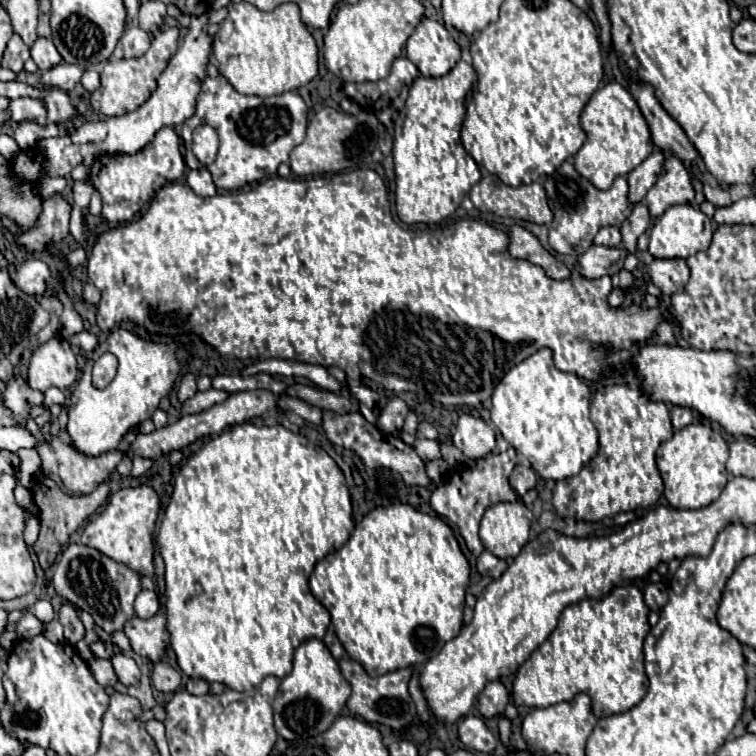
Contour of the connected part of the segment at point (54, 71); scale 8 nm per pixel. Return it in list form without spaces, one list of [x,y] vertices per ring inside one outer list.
[[[58,64],[54,68],[50,68],[48,72],[44,72],[40,78],[42,78],[42,84],[44,86],[54,86],[54,88],[62,88],[62,90],[74,90],[74,86],[80,82],[84,70],[80,66],[74,66],[74,64]]]

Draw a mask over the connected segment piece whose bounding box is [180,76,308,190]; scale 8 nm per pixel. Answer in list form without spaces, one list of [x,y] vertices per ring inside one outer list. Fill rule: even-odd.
[[[222,76],[204,78],[198,94],[198,112],[182,124],[180,137],[186,146],[186,166],[200,168],[202,162],[192,152],[192,128],[208,124],[218,132],[220,148],[216,160],[204,168],[210,170],[218,190],[238,190],[244,184],[252,184],[264,176],[276,174],[282,162],[288,162],[288,154],[306,136],[306,104],[296,90],[278,96],[242,96]]]

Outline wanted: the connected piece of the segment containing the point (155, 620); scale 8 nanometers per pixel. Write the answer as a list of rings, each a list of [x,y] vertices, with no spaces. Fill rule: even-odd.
[[[162,604],[160,612],[148,620],[134,616],[132,622],[124,626],[124,634],[130,638],[136,654],[152,662],[162,660],[170,646],[170,634],[166,630],[166,606]]]

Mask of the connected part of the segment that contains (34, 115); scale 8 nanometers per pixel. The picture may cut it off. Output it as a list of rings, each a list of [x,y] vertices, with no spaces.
[[[34,98],[12,100],[8,106],[8,114],[10,114],[12,122],[24,122],[24,120],[32,120],[38,124],[46,122],[44,104],[40,100],[34,100]]]

